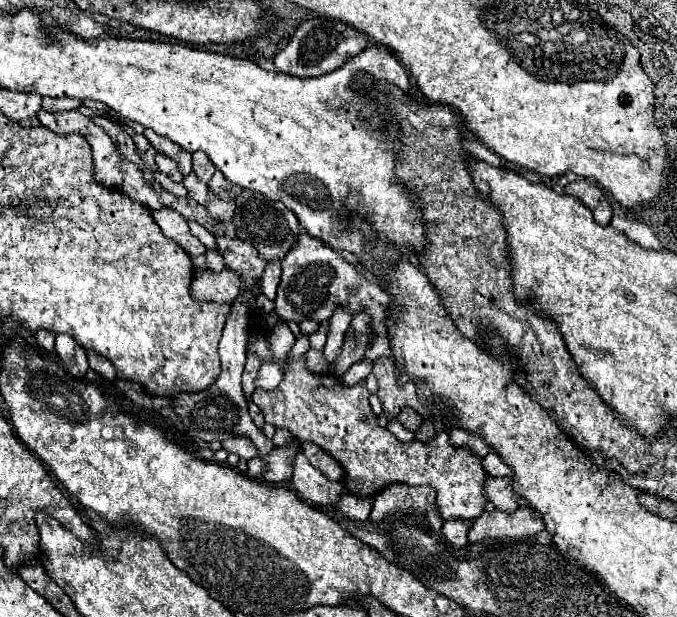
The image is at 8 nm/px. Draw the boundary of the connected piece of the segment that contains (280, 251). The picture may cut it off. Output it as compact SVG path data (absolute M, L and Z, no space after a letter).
M243 189L241 195L235 199L235 203L237 203L235 217L233 217L235 235L239 239L255 243L261 259L265 259L265 261L283 259L291 251L291 245L297 243L297 237L301 233L299 221L295 217L295 213L289 211L283 203L271 201L271 199L263 197L263 195L259 195L259 193L249 191L249 189Z

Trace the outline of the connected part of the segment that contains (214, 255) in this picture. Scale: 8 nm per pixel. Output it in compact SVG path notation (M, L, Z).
M209 249L209 251L205 253L205 267L203 267L203 269L209 269L209 271L221 271L223 267L225 267L225 263L223 263L223 257L219 255L219 251Z

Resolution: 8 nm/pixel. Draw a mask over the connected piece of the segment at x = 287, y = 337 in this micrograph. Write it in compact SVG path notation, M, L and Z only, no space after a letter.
M286 322L275 325L265 337L269 341L269 347L271 347L271 353L275 359L285 359L289 349L295 343L295 335Z

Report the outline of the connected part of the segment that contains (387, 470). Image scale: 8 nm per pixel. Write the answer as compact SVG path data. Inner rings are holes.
M297 357L287 361L281 385L273 391L257 389L253 403L261 409L267 423L285 427L297 441L311 441L335 457L345 469L345 487L351 495L373 497L393 483L431 485L437 491L437 505L443 519L473 521L485 511L485 471L481 457L451 445L447 431L437 433L429 443L397 441L387 429L379 427L369 407L369 391L365 385L347 387L335 375L313 375L307 371L305 359Z

